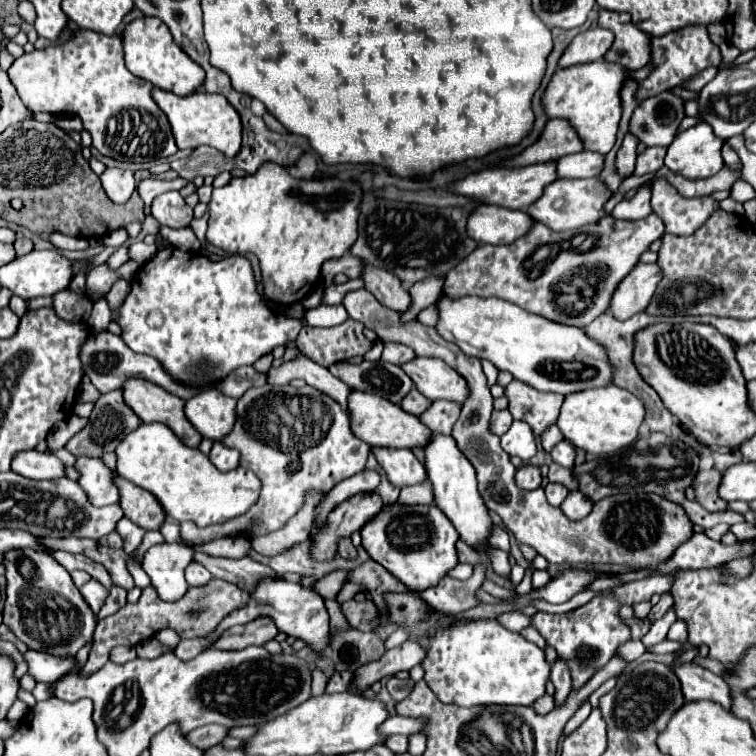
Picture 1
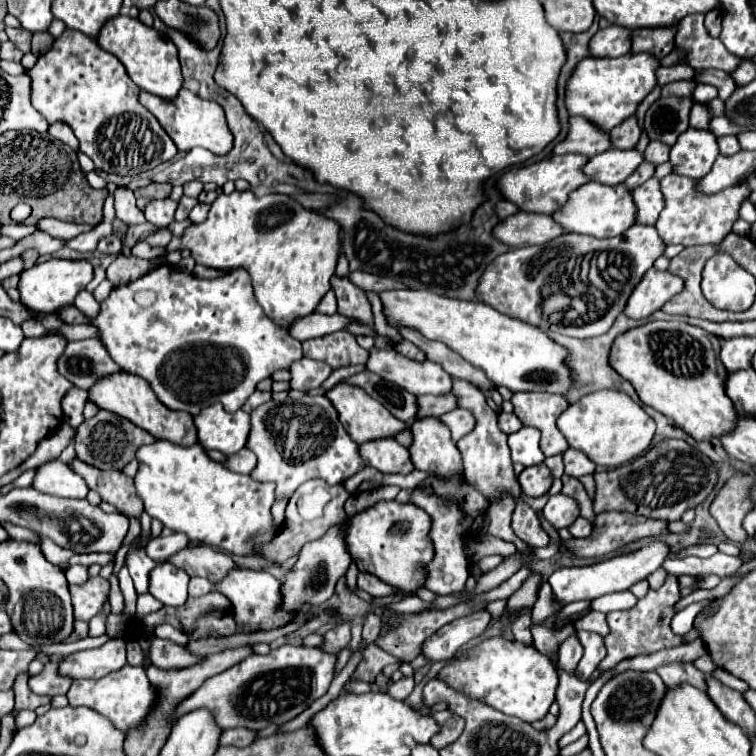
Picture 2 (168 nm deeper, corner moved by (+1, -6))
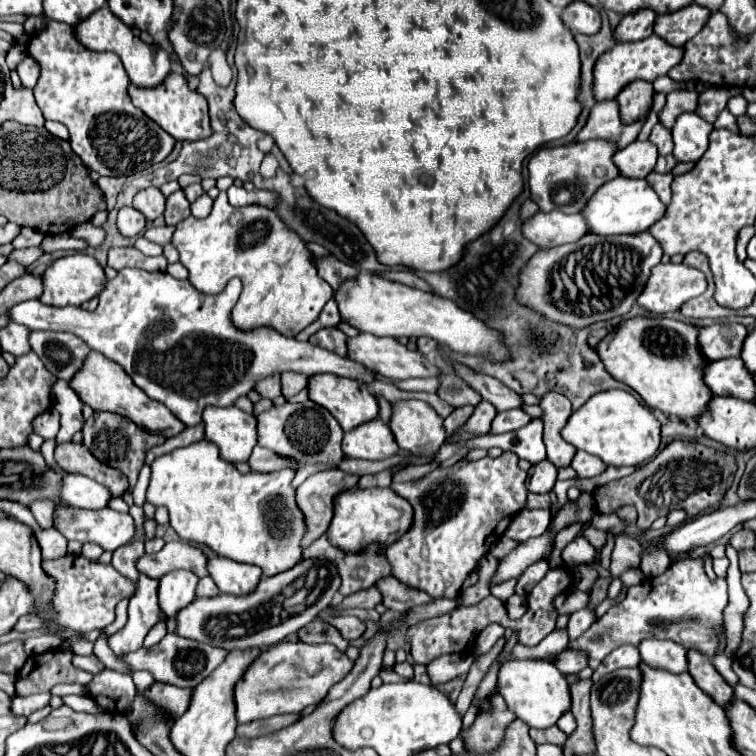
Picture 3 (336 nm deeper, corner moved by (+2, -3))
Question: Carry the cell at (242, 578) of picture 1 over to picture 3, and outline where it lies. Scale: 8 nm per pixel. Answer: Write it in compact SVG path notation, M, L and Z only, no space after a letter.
M169 542L165 544L157 554L143 556L137 562L137 570L151 576L151 578L161 578L171 570L191 570L199 578L207 576L207 556L203 554L201 548L189 544L189 542Z

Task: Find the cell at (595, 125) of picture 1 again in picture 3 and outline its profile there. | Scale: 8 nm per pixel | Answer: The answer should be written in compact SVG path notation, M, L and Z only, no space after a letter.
M649 36L641 42L625 42L625 44L617 44L613 46L609 52L603 52L597 58L597 64L593 66L593 98L597 102L605 102L605 100L615 100L617 94L631 82L643 78L645 82L653 82L655 78L663 76L669 72L669 68L673 68L675 64L679 64L681 60L681 52L683 48L671 46L665 40L661 40L659 36Z

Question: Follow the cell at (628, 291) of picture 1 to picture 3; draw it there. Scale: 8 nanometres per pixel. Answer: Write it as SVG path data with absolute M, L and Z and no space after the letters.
M661 262L653 268L637 304L653 314L679 310L683 302L705 292L705 274L685 264Z

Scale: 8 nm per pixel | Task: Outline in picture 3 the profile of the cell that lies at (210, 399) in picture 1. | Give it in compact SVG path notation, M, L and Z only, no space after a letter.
M237 406L205 408L205 438L213 442L227 462L245 462L257 444L257 420Z

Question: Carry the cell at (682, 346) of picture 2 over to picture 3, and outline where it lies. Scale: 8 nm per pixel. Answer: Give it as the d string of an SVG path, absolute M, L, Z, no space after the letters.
M631 318L623 320L597 346L597 352L607 364L607 372L631 386L649 408L657 408L679 420L697 420L709 400L711 388L703 380L705 358L697 348L697 328L673 318Z

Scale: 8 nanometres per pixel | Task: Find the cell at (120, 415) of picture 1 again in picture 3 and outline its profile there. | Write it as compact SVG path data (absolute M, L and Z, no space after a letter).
M95 412L89 420L85 420L85 426L83 426L83 444L85 448L97 458L101 460L103 464L109 464L117 470L121 470L127 478L129 478L129 484L133 488L133 484L137 482L137 476L139 476L139 470L143 466L143 458L145 458L145 452L157 444L163 444L165 438L163 436L157 436L157 434L151 434L143 428L139 428L137 424L133 424L131 420L119 416L119 414L111 414L111 412Z

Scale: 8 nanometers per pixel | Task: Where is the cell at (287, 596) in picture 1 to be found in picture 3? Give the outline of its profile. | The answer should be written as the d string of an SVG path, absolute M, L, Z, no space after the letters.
M213 558L209 560L209 576L215 580L219 592L245 596L257 588L261 580L261 570L253 564L237 564L229 558Z

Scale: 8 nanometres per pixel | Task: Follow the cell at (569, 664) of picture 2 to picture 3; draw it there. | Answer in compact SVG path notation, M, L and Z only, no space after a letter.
M577 610L577 612L573 612L569 616L569 622L567 622L569 640L577 640L577 636L581 636L593 622L595 622L595 614L591 610Z

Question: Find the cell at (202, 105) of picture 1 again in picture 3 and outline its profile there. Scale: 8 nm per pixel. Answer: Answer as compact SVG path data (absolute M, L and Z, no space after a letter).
M171 72L161 86L155 88L139 88L129 86L129 96L137 108L141 108L153 122L157 122L165 132L169 132L175 140L205 140L209 132L213 132L209 124L209 104L205 96L201 96L197 90L189 90L187 80L183 74Z

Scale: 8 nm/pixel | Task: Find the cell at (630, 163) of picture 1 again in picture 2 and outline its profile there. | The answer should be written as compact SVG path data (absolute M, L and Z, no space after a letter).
M630 115L624 123L616 125L610 131L610 139L612 139L612 147L616 147L616 149L636 147L638 139L640 139L640 125L638 125L636 115Z

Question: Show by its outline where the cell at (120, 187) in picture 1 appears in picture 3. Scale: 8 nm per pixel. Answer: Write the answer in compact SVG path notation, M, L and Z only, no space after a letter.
M121 206L117 216L117 226L123 236L137 236L145 228L145 216L137 212L133 206Z

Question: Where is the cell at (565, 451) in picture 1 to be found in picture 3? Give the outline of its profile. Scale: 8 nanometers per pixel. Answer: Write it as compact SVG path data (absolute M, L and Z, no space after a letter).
M577 450L577 454L571 460L571 468L577 472L579 478L591 478L591 476L601 474L607 466L601 464L601 460L597 460L595 456L589 456L587 452Z

